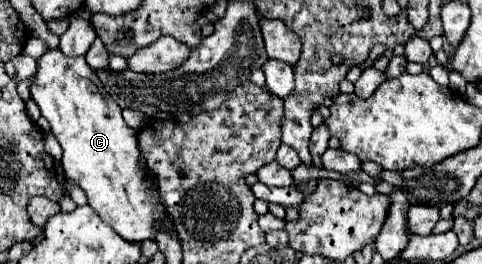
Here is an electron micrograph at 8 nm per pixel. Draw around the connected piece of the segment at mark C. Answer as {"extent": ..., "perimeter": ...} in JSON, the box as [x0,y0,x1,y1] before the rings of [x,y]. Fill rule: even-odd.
{"extent":[31,49,165,241],"perimeter":[[[59,49],[47,51],[37,61],[35,81],[31,85],[31,97],[39,105],[41,115],[49,121],[53,135],[63,147],[63,169],[69,183],[81,187],[89,199],[89,205],[95,213],[109,225],[117,235],[127,241],[145,241],[153,239],[153,219],[165,213],[157,195],[147,193],[147,177],[139,167],[139,149],[137,149],[137,133],[125,125],[121,117],[121,107],[103,91],[103,83],[97,73],[87,65],[85,57],[67,57]]]}

